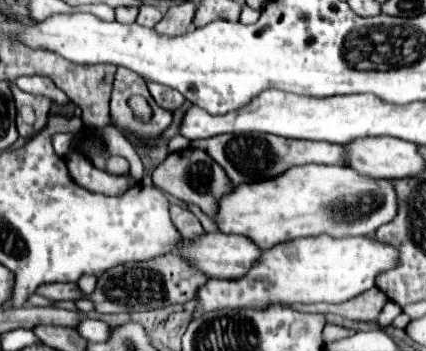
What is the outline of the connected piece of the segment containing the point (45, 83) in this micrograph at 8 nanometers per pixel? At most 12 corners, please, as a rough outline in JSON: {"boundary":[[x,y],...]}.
{"boundary":[[40,75],[20,77],[16,85],[34,95],[44,95],[58,105],[70,99]]}

